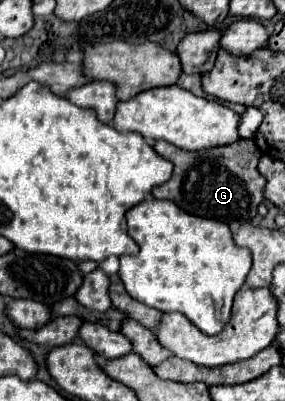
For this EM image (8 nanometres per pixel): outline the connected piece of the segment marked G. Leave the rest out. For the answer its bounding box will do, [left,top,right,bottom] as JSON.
[152,140,266,224]

